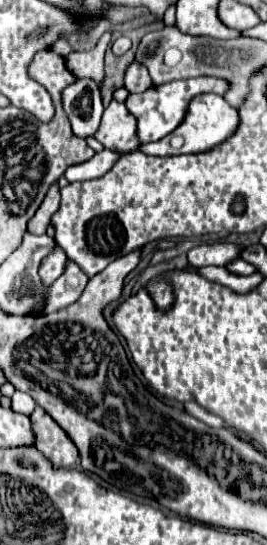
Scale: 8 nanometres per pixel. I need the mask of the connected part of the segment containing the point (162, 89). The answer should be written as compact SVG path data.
M216 77L180 79L180 81L166 83L166 85L150 87L144 93L130 95L128 101L126 101L126 107L138 119L138 139L142 143L150 143L150 141L158 141L158 139L166 137L170 131L174 131L182 123L192 97L196 97L200 93L218 93L218 95L222 95L226 89L228 89L228 83L224 83L224 81L216 79Z

